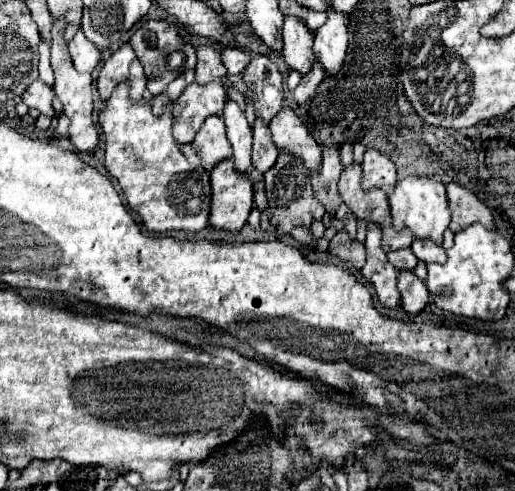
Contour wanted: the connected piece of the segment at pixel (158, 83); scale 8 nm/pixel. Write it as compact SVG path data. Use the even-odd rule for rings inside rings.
M147 20L143 26L139 26L135 30L135 34L131 36L129 44L133 46L137 58L141 60L143 68L145 68L145 76L147 76L147 90L151 96L157 96L161 94L167 84L171 80L175 80L181 72L189 70L189 68L195 68L195 48L191 46L191 42L187 38L181 36L179 28L175 24L169 24L167 20ZM173 52L183 52L183 62L179 68L171 68L169 66L169 58Z

